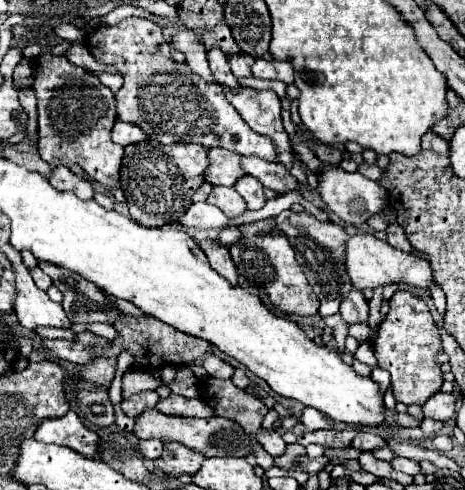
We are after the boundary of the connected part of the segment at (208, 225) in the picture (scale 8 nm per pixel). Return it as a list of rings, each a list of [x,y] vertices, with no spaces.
[[[195,202],[185,216],[181,216],[181,222],[185,228],[195,228],[195,230],[211,230],[211,228],[223,228],[229,224],[227,216],[217,208],[207,202]]]

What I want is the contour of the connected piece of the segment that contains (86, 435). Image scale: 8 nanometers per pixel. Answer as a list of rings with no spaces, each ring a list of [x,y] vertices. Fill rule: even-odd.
[[[69,410],[65,414],[65,418],[43,420],[37,426],[35,440],[47,442],[47,444],[67,446],[67,448],[79,452],[81,456],[97,458],[99,436],[95,432],[91,432],[89,428],[85,428],[85,424],[81,422],[81,418],[73,410]]]

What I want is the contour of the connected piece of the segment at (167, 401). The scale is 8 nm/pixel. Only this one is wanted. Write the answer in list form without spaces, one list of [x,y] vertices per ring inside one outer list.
[[[171,394],[169,398],[163,398],[159,406],[155,406],[159,412],[167,416],[183,416],[183,418],[211,418],[215,416],[213,408],[209,408],[203,400],[189,400],[177,394]]]

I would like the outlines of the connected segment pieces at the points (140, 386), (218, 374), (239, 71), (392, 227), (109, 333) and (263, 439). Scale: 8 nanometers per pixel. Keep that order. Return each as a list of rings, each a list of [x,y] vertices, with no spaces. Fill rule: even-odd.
[[[125,372],[123,376],[123,398],[131,398],[137,392],[143,390],[157,390],[161,384],[165,384],[159,378],[153,378],[147,372]]]
[[[207,354],[207,356],[205,356],[205,360],[203,360],[203,368],[205,368],[207,374],[213,376],[213,378],[229,380],[229,378],[233,376],[233,368],[231,368],[227,362],[223,362],[221,358],[213,356],[213,354]]]
[[[237,54],[237,56],[229,56],[229,64],[231,64],[231,70],[237,78],[247,78],[251,76],[251,66],[253,66],[253,56],[249,54]]]
[[[389,222],[387,226],[387,242],[399,250],[405,250],[405,252],[411,252],[411,244],[409,240],[405,238],[405,232],[401,230],[401,226],[397,222]]]
[[[93,323],[87,324],[87,329],[101,337],[104,337],[110,341],[114,340],[117,337],[117,332],[112,325],[103,324],[103,323]]]
[[[259,430],[255,434],[255,438],[259,440],[259,444],[265,448],[265,452],[269,452],[271,456],[281,456],[281,452],[285,452],[285,442],[281,438],[281,434],[277,430]]]

